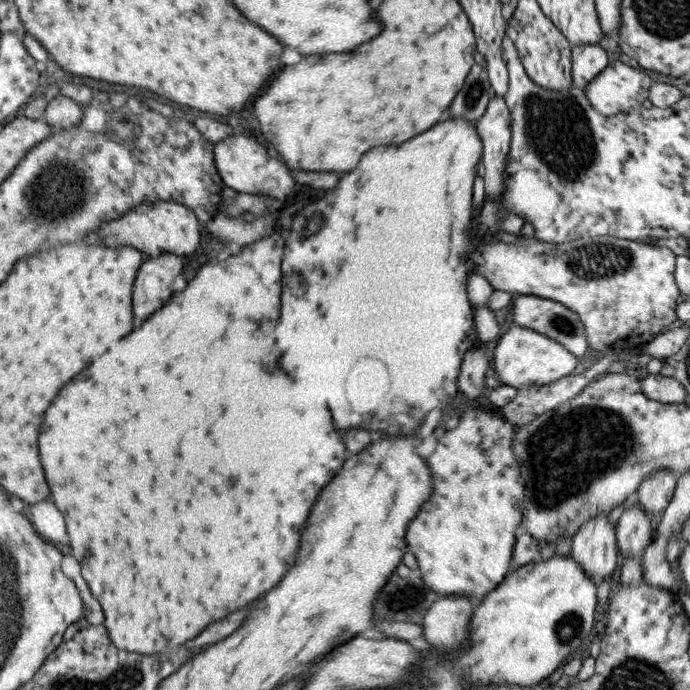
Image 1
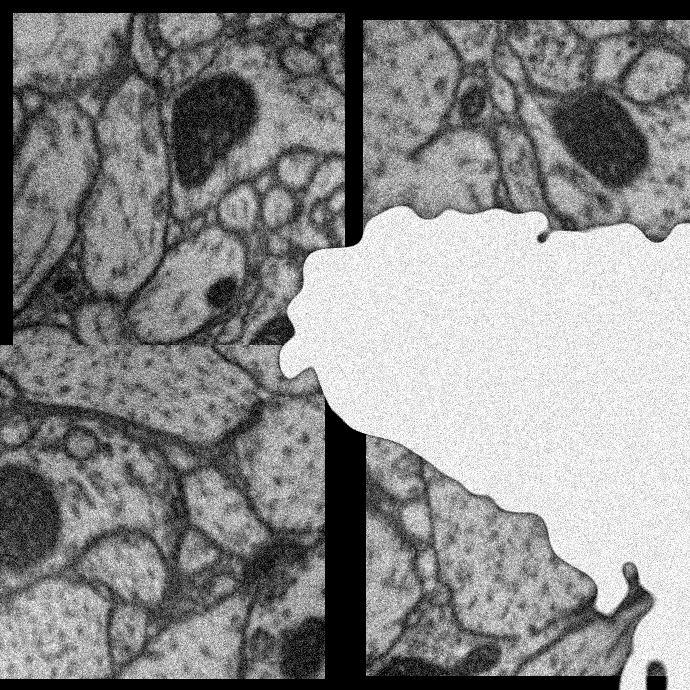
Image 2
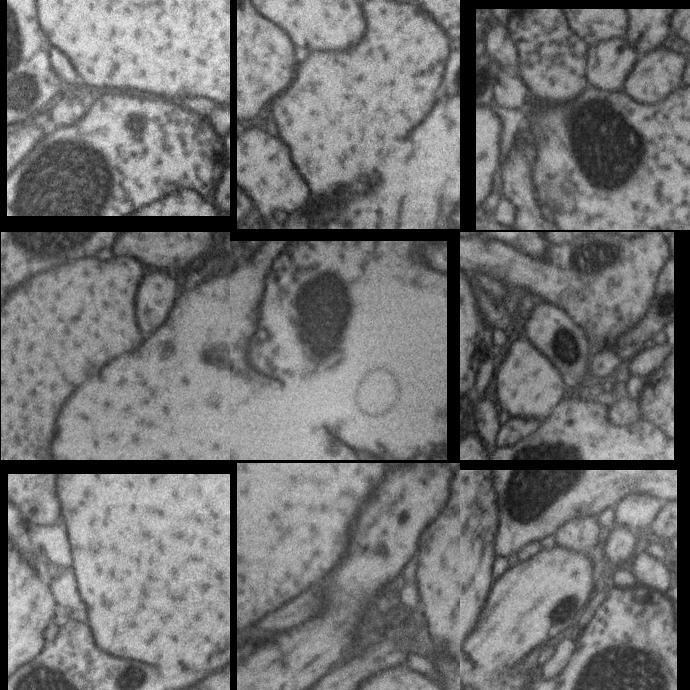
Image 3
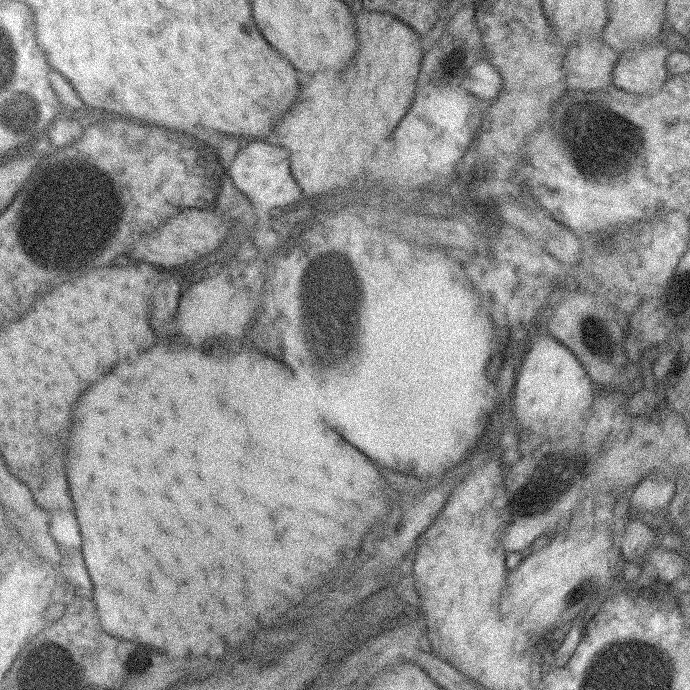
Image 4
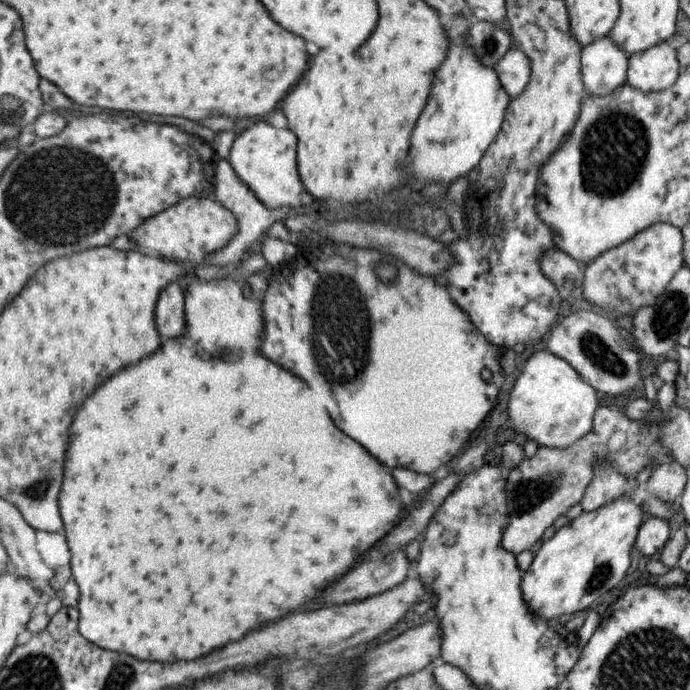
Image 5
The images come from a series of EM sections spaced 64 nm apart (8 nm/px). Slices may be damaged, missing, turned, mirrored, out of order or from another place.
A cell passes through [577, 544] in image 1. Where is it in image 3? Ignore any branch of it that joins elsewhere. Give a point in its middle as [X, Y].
[580, 536]

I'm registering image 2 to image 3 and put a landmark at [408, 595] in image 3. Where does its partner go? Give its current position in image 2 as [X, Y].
[74, 269]

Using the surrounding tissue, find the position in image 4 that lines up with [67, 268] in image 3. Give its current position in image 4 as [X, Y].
[82, 274]

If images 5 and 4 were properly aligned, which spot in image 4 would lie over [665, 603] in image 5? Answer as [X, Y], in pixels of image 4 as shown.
[649, 616]

